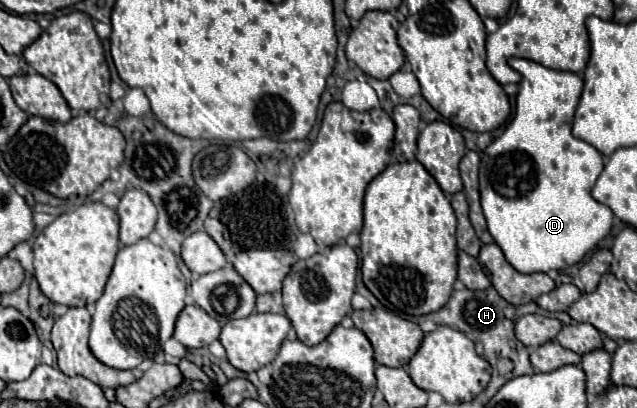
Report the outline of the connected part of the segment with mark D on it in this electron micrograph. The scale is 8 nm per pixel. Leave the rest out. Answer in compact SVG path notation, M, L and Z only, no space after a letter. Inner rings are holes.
M510 58L508 64L522 74L516 96L516 112L508 128L486 150L480 168L482 210L488 222L488 232L500 246L508 262L522 274L564 270L580 262L612 228L612 210L596 202L590 190L604 168L602 154L584 140L572 136L572 118L582 94L582 78L574 72L560 72L540 66L524 58Z

